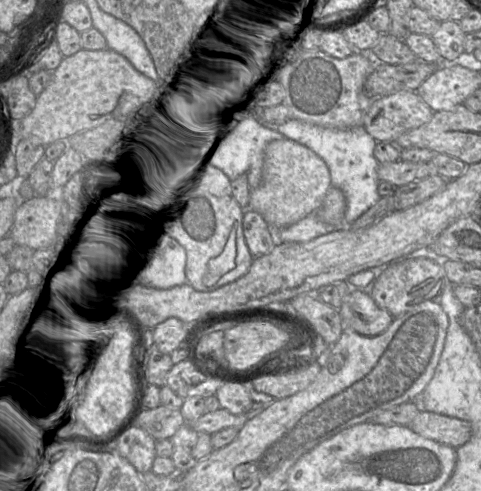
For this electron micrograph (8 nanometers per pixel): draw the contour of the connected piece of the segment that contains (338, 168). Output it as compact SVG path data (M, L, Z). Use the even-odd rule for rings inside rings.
M288 119L277 128L277 132L279 132L279 139L290 139L308 147L326 163L330 172L331 186L340 189L346 199L343 225L350 226L378 202L380 199L377 190L380 182L377 173L379 163L374 157L377 141L362 126L350 129L330 129Z

